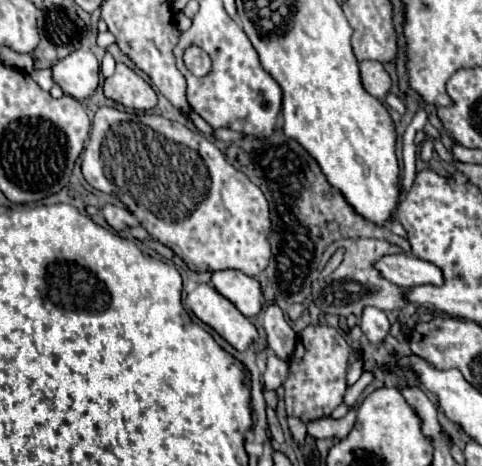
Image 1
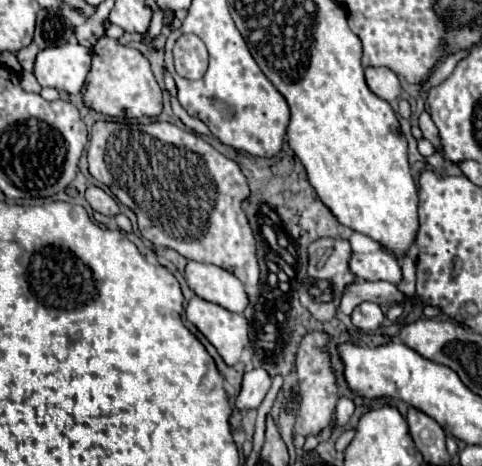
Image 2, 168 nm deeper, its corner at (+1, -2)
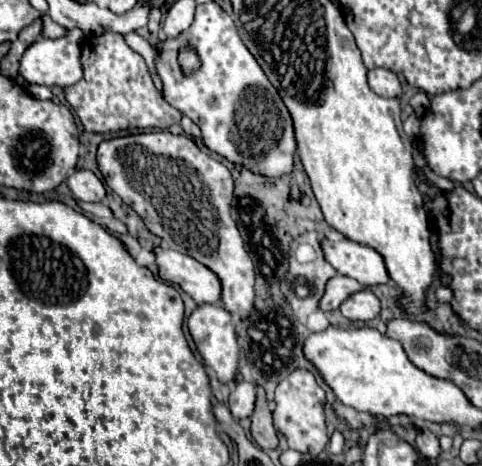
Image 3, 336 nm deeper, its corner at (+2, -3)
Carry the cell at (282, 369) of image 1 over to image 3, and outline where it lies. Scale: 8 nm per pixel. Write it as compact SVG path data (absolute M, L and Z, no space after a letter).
M238 381L228 399L232 415L236 419L250 417L254 411L254 403L256 403L256 385L250 381Z

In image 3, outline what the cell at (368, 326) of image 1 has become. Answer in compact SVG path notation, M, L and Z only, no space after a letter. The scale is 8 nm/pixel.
M370 289L358 291L340 305L340 311L350 321L372 321L380 315L380 301Z

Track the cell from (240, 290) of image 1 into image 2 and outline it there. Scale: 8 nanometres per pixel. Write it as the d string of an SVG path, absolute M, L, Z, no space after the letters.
M187 260L185 280L199 298L219 304L231 312L243 312L249 302L245 286L231 272L219 266Z

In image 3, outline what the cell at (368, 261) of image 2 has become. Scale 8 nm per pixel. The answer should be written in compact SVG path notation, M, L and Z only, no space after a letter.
M326 239L322 241L322 249L328 263L332 263L340 275L348 275L366 287L390 281L382 255L368 245L360 245L350 239L338 243Z

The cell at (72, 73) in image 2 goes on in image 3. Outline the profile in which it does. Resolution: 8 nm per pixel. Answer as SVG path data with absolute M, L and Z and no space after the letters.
M70 29L60 39L48 39L48 37L36 39L36 43L32 43L32 47L28 47L28 51L24 51L20 59L20 75L28 83L46 85L46 87L58 85L64 89L78 83L82 79L82 65L80 65L82 39L84 39L84 33L80 29Z

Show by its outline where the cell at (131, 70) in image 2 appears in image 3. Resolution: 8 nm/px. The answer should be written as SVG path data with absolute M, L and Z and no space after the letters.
M120 33L86 37L80 61L84 67L84 77L64 91L86 131L106 133L128 127L168 129L170 125L180 123L182 113L158 95L142 55L130 49Z

